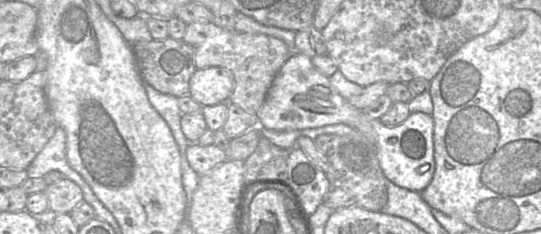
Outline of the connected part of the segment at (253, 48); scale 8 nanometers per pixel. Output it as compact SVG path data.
M213 22L188 24L182 40L192 46L197 69L223 67L233 73L234 88L228 102L250 114L257 114L276 74L290 56L288 46L280 39L265 34L230 31Z

